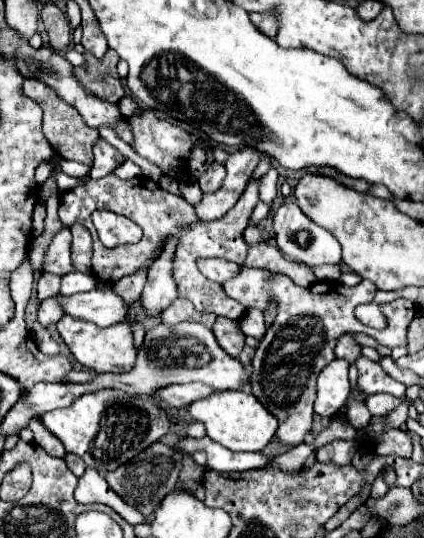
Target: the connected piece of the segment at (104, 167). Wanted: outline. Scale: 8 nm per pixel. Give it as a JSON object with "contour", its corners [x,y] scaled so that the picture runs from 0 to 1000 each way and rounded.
{"contour":[[[236,260],[226,271],[222,271],[222,309],[212,316],[212,327],[217,331],[241,331],[250,327],[255,320],[264,320],[274,312],[274,301],[283,297],[283,283],[259,271],[250,260]]]}

